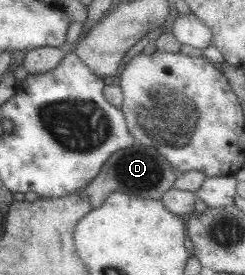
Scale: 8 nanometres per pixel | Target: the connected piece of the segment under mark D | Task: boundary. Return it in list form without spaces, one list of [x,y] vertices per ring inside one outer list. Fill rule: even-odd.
[[[136,143],[127,149],[120,149],[108,159],[108,167],[98,173],[98,177],[85,187],[85,193],[89,198],[93,209],[102,206],[102,203],[114,193],[122,191],[128,195],[137,196],[141,199],[162,200],[168,189],[174,187],[178,171],[166,161],[166,158],[150,147]]]

